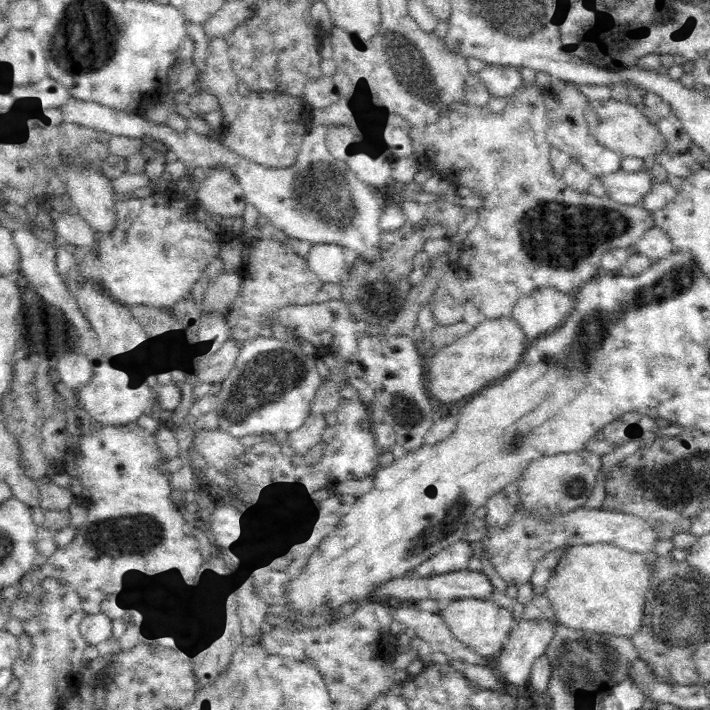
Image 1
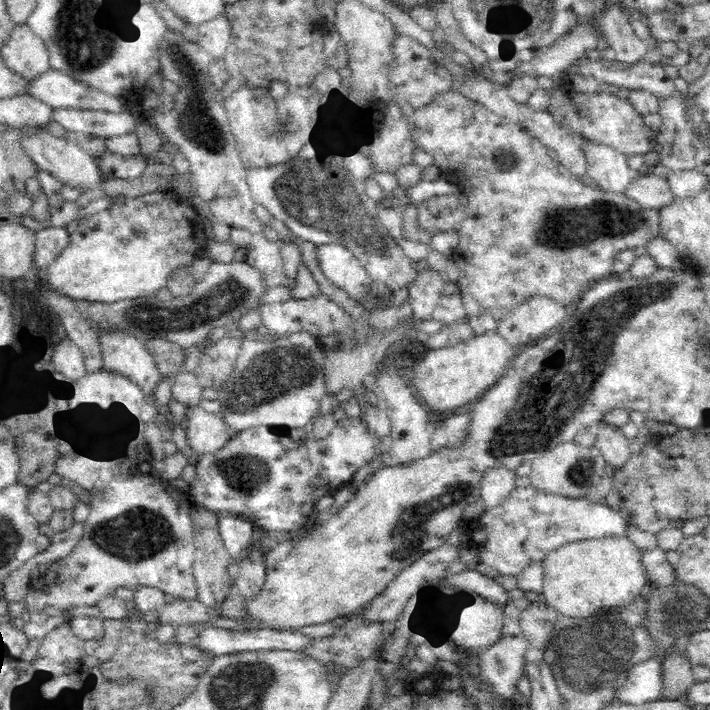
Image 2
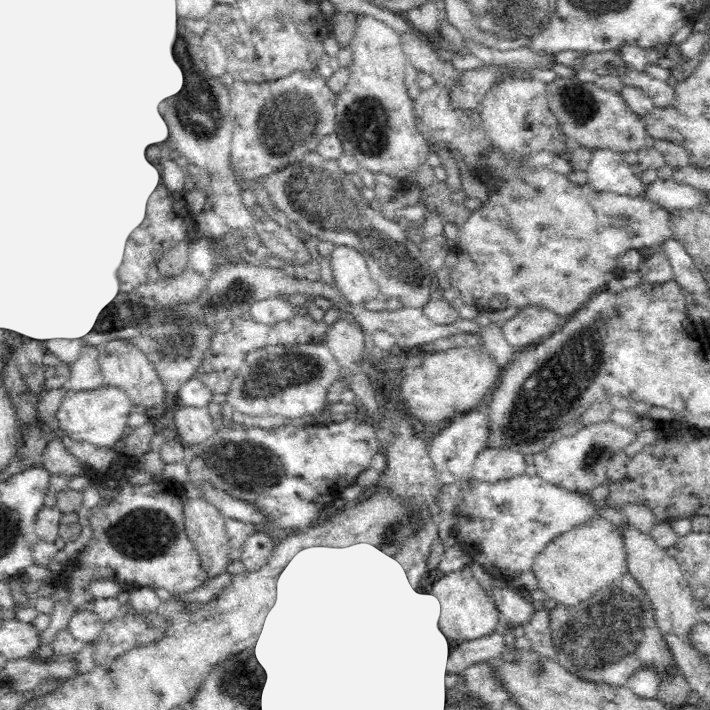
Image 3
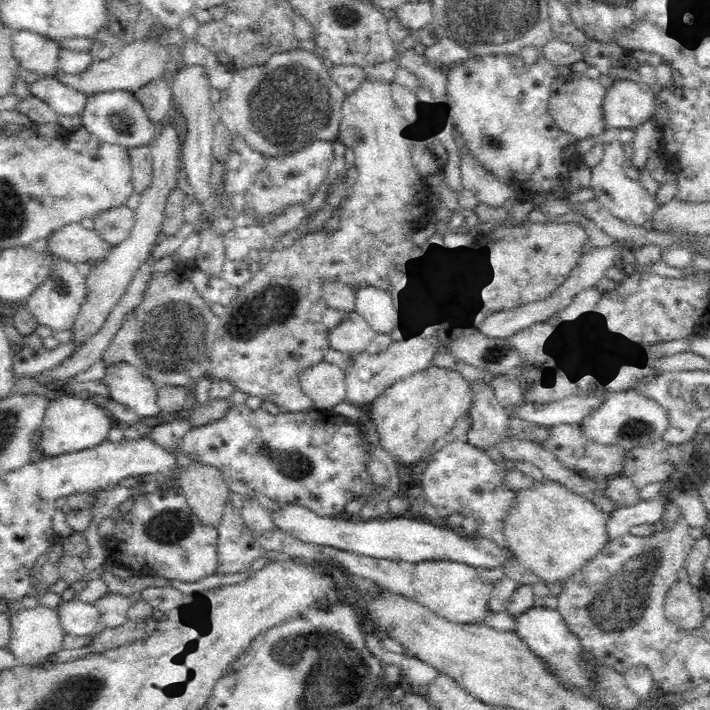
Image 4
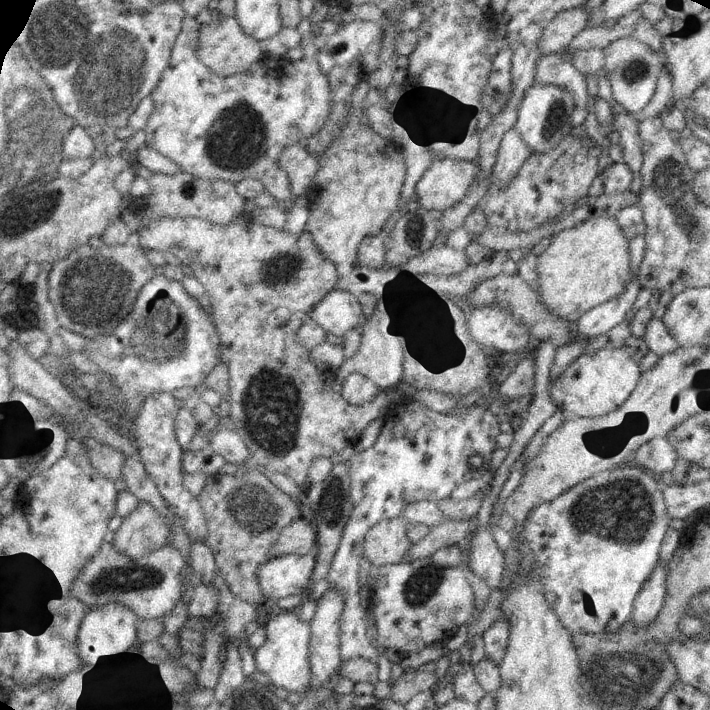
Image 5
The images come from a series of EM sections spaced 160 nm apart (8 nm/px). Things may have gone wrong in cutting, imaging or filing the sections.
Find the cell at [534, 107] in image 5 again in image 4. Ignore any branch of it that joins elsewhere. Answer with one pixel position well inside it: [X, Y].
[632, 419]

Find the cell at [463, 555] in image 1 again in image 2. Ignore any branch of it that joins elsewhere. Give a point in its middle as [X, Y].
[388, 608]

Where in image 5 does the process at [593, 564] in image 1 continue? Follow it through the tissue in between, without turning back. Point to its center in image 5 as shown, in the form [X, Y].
[585, 265]

